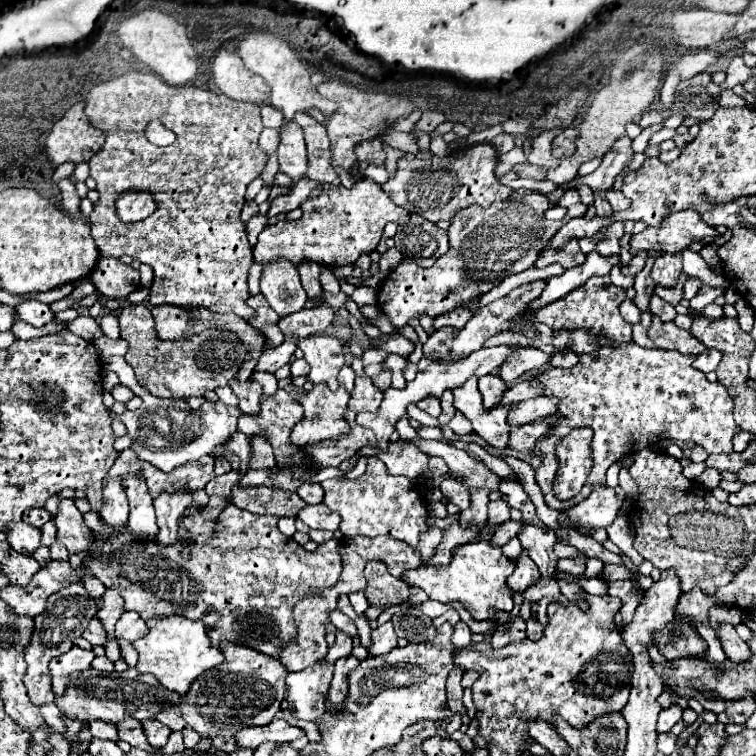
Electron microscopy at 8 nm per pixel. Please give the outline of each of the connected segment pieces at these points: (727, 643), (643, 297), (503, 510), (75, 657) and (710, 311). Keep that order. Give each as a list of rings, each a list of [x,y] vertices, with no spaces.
[[[721,623],[717,629],[717,639],[721,641],[721,647],[727,655],[727,659],[735,661],[735,663],[743,663],[745,659],[749,659],[749,647],[747,643],[737,635],[735,627],[729,623]]]
[[[651,253],[651,257],[647,259],[643,271],[635,277],[635,291],[637,291],[637,297],[635,297],[635,305],[645,311],[649,309],[649,299],[653,295],[653,289],[655,289],[655,281],[651,279],[651,267],[655,263],[655,259],[659,257],[661,253]]]
[[[499,499],[499,501],[491,501],[489,503],[489,523],[491,525],[501,525],[509,519],[509,505]]]
[[[73,645],[67,653],[51,659],[49,669],[51,669],[51,679],[53,679],[53,691],[55,691],[55,695],[61,695],[61,691],[65,691],[71,673],[89,669],[93,657],[95,657],[93,651],[85,651],[85,649]]]
[[[711,303],[707,305],[701,312],[692,310],[690,316],[693,316],[693,315],[704,316],[712,320],[720,319],[725,316],[722,306],[719,306],[715,303]]]

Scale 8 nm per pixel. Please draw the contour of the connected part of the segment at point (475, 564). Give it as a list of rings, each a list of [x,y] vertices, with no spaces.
[[[477,539],[473,543],[461,545],[453,551],[453,561],[449,565],[425,565],[401,575],[409,587],[421,587],[429,599],[439,603],[463,605],[471,619],[485,621],[491,619],[491,611],[511,611],[513,599],[507,591],[507,577],[513,573],[513,565],[501,555],[499,547],[493,547],[487,539]]]

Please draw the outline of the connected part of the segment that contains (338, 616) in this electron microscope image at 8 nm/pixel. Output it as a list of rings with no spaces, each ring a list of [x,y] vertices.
[[[335,609],[335,611],[331,611],[329,613],[329,621],[337,627],[337,629],[341,629],[341,631],[347,631],[349,635],[357,635],[357,629],[355,629],[355,625],[353,625],[353,621],[347,617],[347,615],[343,615],[339,609]]]

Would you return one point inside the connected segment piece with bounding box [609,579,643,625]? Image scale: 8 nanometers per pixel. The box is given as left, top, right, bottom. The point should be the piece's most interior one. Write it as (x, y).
(631, 596)

